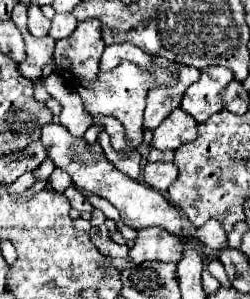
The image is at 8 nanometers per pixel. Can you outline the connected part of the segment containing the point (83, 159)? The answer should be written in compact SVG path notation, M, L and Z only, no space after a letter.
M61 123L45 125L43 133L41 133L41 141L43 141L49 157L53 159L53 163L57 167L65 169L79 189L85 189L89 193L95 193L95 195L107 199L119 211L119 215L127 227L137 231L137 229L145 229L151 225L159 225L171 233L181 233L185 229L183 215L179 213L179 209L169 205L169 201L159 191L147 187L145 183L133 181L125 173L115 169L115 165L111 161L107 161L99 143L89 145L83 139L71 137L71 133Z

